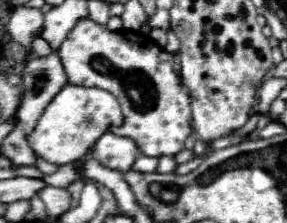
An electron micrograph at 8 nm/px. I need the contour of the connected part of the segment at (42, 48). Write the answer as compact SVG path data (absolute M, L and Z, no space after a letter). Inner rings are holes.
M40 32L36 34L36 38L34 38L34 42L32 42L32 50L34 50L34 56L38 56L38 58L44 58L44 56L52 54L52 48L48 46L48 42L44 42L44 40L40 38Z

